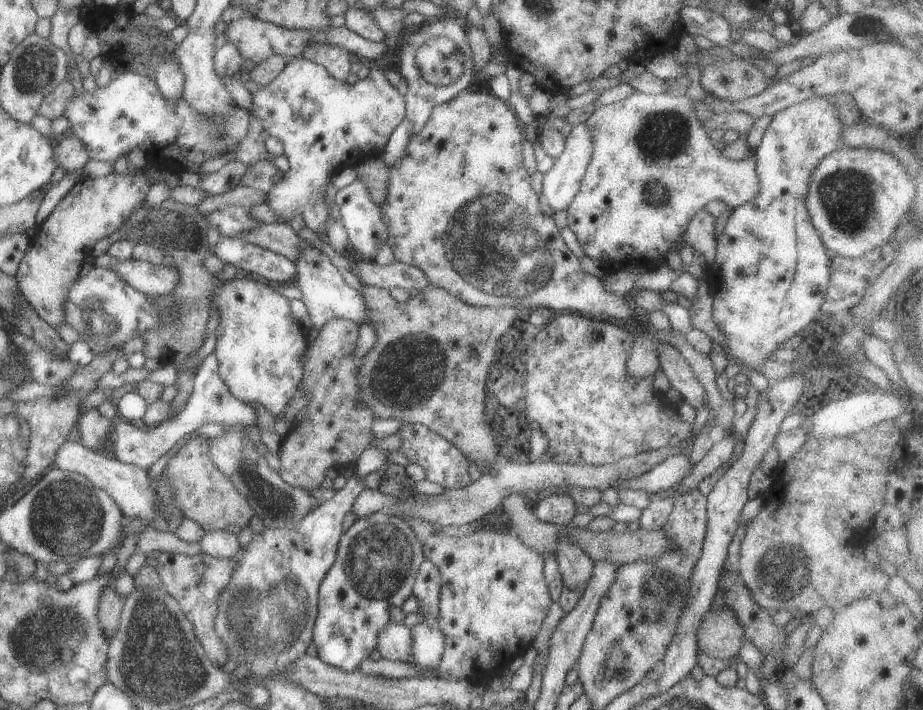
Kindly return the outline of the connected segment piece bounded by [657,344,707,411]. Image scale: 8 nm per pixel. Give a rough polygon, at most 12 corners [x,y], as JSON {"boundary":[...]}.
{"boundary":[[659,344],[660,369],[695,411],[707,404],[703,387],[673,346]]}

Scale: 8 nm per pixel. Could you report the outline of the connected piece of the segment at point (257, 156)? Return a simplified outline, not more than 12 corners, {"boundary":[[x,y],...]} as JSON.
{"boundary":[[249,115],[245,138],[226,153],[227,161],[253,164],[271,160],[258,139],[261,122]]}

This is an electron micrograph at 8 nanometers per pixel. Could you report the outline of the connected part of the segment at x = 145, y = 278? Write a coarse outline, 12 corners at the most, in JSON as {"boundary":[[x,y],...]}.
{"boundary":[[108,252],[94,264],[119,274],[127,286],[149,296],[170,293],[177,264],[155,266]]}

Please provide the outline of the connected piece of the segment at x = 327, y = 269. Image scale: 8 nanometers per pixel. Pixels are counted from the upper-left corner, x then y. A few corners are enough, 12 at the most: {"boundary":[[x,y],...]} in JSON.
{"boundary":[[313,246],[295,260],[311,329],[367,323],[363,295]]}

